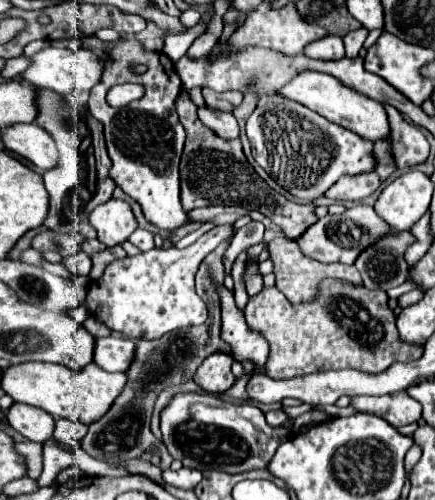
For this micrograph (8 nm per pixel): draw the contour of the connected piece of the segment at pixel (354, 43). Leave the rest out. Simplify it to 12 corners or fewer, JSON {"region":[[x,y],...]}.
{"region":[[366,28],[344,36],[348,58],[358,56],[366,36]]}

